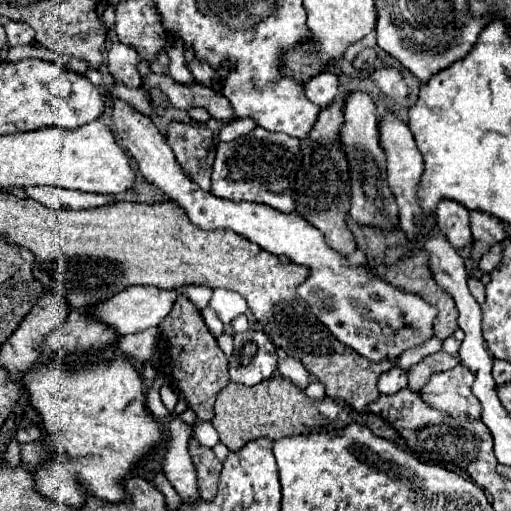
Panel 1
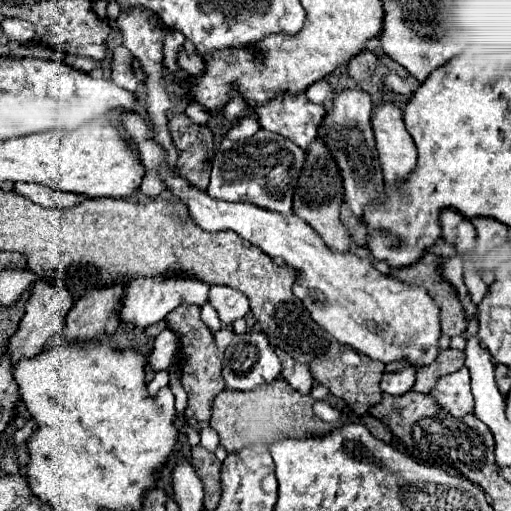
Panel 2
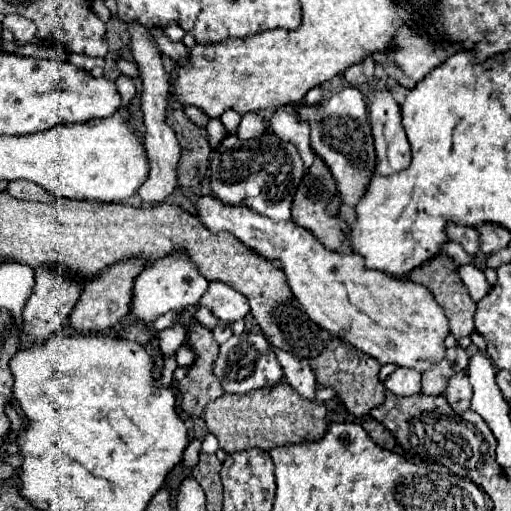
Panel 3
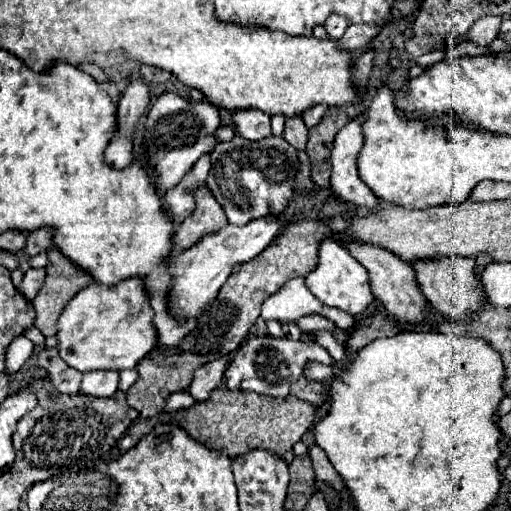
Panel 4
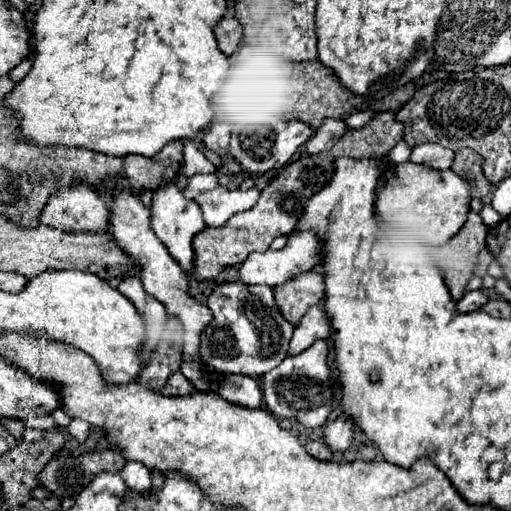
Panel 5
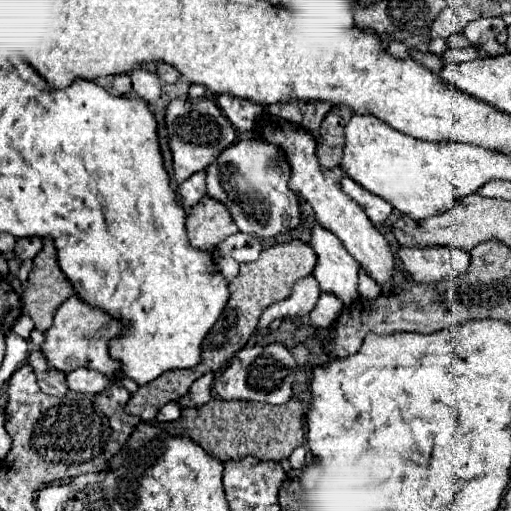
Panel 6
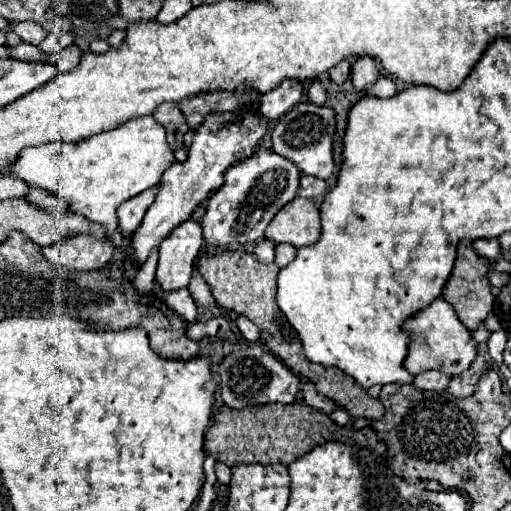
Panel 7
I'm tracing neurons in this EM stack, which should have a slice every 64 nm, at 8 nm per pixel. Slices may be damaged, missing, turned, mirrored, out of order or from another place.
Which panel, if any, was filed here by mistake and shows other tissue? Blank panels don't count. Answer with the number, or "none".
none

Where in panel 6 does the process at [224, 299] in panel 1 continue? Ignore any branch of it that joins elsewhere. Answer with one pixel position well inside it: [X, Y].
[305, 293]

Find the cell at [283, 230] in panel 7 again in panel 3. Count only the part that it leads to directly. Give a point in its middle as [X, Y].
[318, 186]

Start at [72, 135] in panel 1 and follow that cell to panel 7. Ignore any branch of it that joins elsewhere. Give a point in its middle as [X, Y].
[99, 175]

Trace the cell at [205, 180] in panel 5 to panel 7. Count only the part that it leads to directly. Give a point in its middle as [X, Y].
[181, 302]

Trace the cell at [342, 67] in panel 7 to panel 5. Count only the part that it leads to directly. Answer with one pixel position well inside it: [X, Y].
[318, 448]

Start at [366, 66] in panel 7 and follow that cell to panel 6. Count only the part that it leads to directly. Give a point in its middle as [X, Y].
[146, 85]

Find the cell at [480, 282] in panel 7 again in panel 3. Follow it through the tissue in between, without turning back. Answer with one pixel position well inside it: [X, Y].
[440, 275]

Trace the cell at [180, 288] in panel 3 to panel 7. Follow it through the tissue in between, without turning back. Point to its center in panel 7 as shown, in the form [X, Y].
[178, 252]

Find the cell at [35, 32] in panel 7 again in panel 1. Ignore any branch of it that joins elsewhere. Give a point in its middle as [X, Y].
[19, 33]

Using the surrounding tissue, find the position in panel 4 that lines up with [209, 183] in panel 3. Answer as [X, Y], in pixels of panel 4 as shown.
[301, 183]

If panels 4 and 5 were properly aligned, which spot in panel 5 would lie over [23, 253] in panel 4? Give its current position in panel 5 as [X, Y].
[483, 295]

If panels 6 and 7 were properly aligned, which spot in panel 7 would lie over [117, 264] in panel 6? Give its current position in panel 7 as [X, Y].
[393, 264]

